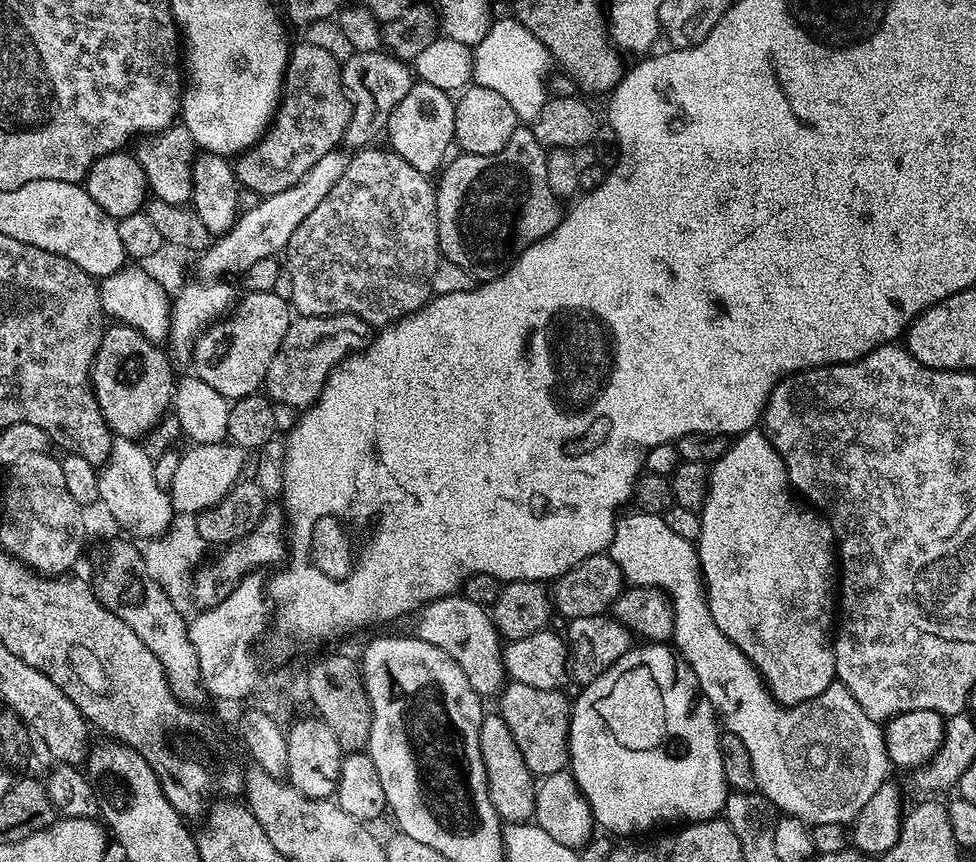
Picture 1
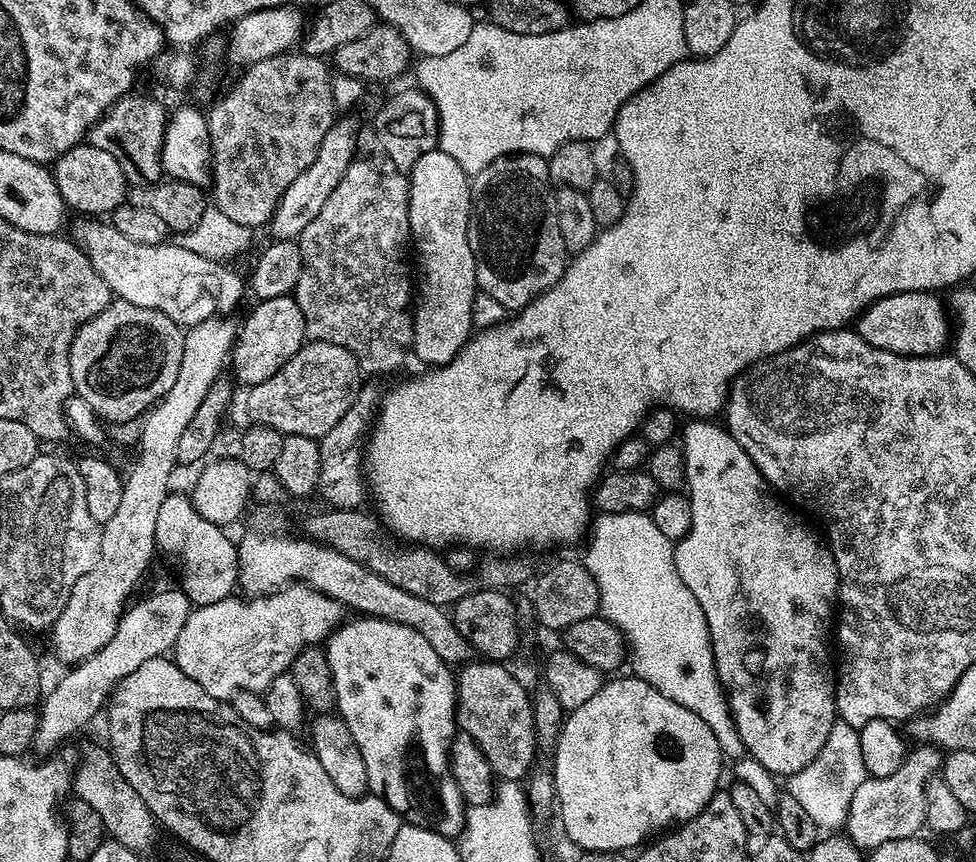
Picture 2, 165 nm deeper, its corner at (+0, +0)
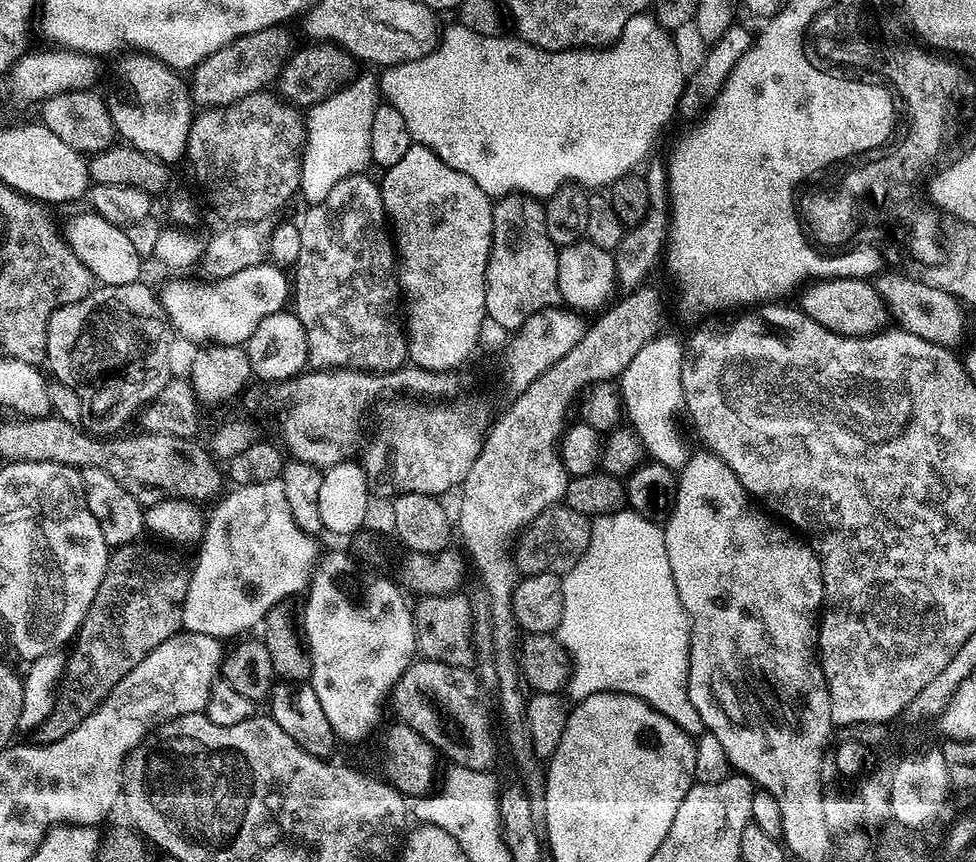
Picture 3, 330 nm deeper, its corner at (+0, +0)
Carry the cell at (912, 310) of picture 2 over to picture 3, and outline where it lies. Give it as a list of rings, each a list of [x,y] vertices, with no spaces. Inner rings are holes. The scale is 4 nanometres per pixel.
[[[871,279],[818,280],[809,283],[799,296],[800,311],[814,318],[818,326],[826,326],[826,330],[839,336],[874,336],[885,331],[890,324],[888,307]]]

